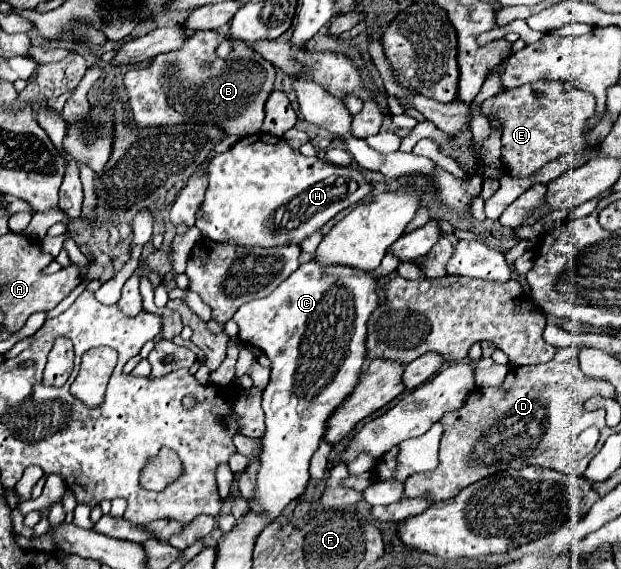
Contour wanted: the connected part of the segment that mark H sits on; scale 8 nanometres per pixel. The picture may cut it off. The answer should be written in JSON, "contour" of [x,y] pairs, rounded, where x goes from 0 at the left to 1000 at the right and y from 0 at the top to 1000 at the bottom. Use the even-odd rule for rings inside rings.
{"contour":[[[411,234],[385,244],[369,265],[346,269],[330,286],[330,311],[337,318],[330,350],[317,371],[317,399],[327,417],[353,427],[372,427],[385,434],[424,431],[481,431],[488,420],[514,406],[546,371],[578,357],[594,336],[594,322],[572,293],[546,293],[514,276],[488,276],[469,265],[459,244],[430,234]]]}

